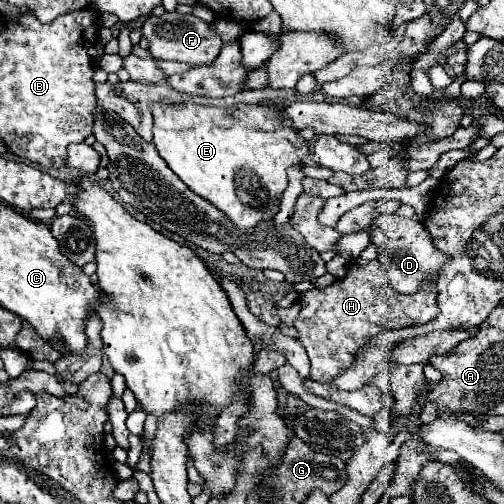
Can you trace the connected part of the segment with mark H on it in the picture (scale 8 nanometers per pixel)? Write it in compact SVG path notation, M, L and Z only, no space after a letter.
M358 258L348 266L348 274L322 290L308 290L302 294L304 308L300 310L294 328L298 330L298 340L306 348L312 370L310 376L316 382L332 382L340 370L352 364L352 358L380 330L394 330L406 326L426 324L438 314L436 306L436 286L422 286L416 294L400 294L388 288L380 262Z

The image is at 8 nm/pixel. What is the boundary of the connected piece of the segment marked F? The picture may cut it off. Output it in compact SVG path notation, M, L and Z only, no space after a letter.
M166 12L160 18L150 16L142 26L142 36L150 42L148 52L154 58L176 60L176 62L184 62L190 66L202 66L202 64L210 66L222 48L222 40L216 34L214 24L206 24L204 20L200 20L196 16L186 16L186 14L178 14L178 12Z

